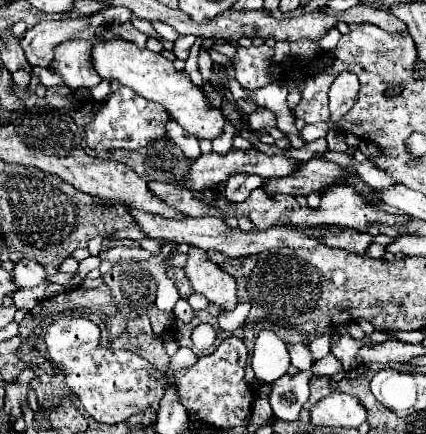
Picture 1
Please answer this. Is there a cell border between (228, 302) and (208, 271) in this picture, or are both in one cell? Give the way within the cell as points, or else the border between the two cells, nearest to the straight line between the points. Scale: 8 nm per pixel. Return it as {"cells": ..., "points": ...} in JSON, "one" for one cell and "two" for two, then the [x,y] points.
{"cells":"one","points":[[219,285]]}

